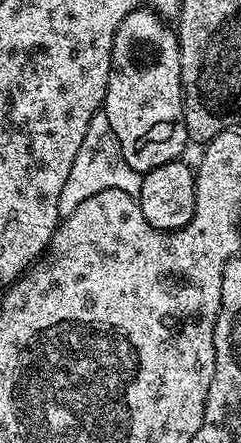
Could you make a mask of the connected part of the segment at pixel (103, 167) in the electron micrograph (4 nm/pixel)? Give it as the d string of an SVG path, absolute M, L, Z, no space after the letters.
M98 110L91 118L91 126L87 126L87 134L83 134L83 146L79 146L75 162L71 162L71 174L67 174L67 182L63 182L59 214L62 218L69 216L81 202L87 202L91 194L99 194L99 190L123 190L134 198L140 197L141 177L142 173L127 166L123 150L111 130L111 122L107 122L107 114Z

